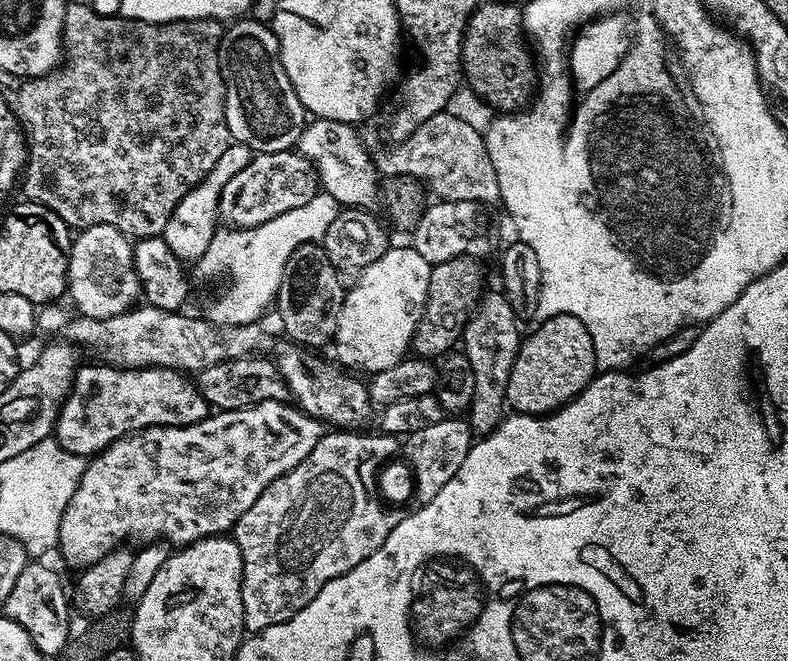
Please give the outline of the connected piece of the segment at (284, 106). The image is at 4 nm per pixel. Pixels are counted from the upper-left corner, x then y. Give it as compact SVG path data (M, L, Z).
M240 18L229 23L224 30L220 43L220 73L224 79L224 113L228 135L235 143L245 144L248 148L256 144L253 153L276 152L276 140L284 136L284 128L296 128L302 134L306 123L306 113L298 94L294 94L294 86L290 86L290 78L286 78L286 70L280 61L278 38L267 23L259 24L252 18Z

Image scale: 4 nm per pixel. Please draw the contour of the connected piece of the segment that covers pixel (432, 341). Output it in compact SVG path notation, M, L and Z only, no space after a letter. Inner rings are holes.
M471 254L455 256L441 264L432 265L430 286L426 290L426 306L416 332L412 335L411 351L417 357L440 358L457 347L464 335L464 327L468 324L470 309L482 295L483 284L484 272Z

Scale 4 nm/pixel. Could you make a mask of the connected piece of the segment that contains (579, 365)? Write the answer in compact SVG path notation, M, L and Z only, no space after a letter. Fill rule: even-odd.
M568 314L554 315L541 321L539 326L534 334L529 337L527 335L521 341L514 366L511 367L510 378L507 380L507 405L521 415L548 415L564 407L595 379L598 372L593 339L581 319Z

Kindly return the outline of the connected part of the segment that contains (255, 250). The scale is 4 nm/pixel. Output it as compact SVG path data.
M320 190L317 195L304 206L295 207L286 214L278 214L278 218L270 218L270 222L262 222L253 228L225 227L213 234L209 248L198 261L200 272L204 276L220 276L228 272L232 281L228 289L209 306L207 319L216 324L242 326L261 319L264 311L278 294L278 286L282 282L282 274L286 270L286 262L290 254L303 244L315 244L323 241L326 230L330 230L330 222L342 211L342 205L329 193Z

